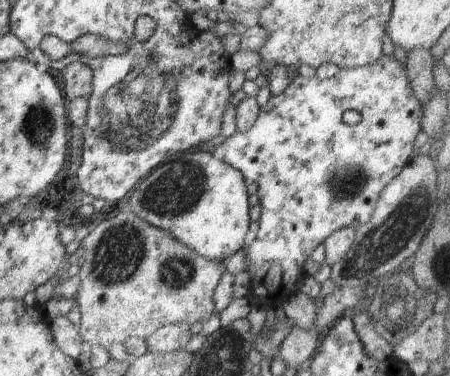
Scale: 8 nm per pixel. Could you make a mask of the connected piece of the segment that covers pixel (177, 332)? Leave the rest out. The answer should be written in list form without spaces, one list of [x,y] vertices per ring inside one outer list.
[[[174,323],[157,328],[145,341],[153,353],[166,354],[185,349],[190,342],[190,325]]]

